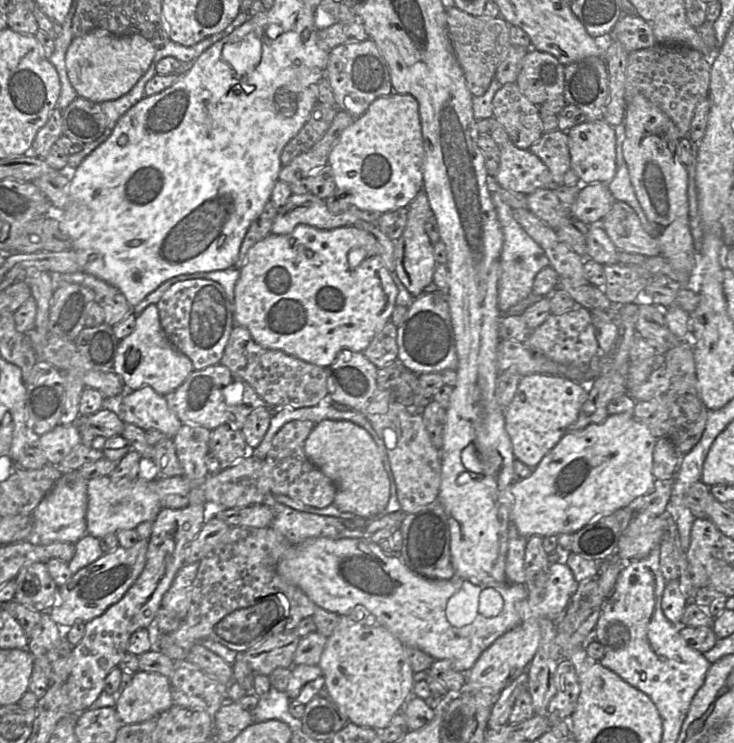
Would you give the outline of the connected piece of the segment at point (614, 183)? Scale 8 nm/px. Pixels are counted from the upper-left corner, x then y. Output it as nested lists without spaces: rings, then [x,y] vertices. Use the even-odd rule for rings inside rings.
[[[625,123],[613,127],[616,134],[616,173],[607,184],[608,188],[617,201],[628,204],[637,214],[644,231],[653,237],[653,227],[648,221],[632,186],[629,170],[623,157],[622,145],[625,140]]]

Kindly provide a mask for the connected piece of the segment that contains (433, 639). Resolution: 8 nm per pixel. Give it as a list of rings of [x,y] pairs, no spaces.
[[[369,536],[341,539],[310,538],[300,544],[290,545],[275,564],[275,570],[285,580],[298,586],[316,606],[338,615],[349,615],[355,606],[361,605],[374,617],[377,625],[388,629],[405,647],[417,648],[435,660],[450,660],[459,672],[468,672],[496,639],[521,622],[516,604],[528,597],[525,583],[491,586],[502,596],[504,604],[496,617],[486,618],[478,613],[482,587],[456,575],[450,580],[420,576],[407,567],[399,554],[385,554]]]

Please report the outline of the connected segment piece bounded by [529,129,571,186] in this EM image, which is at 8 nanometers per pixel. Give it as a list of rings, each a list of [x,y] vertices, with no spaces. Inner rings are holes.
[[[558,129],[544,132],[529,150],[548,168],[554,185],[563,185],[564,175],[571,165],[566,133]]]

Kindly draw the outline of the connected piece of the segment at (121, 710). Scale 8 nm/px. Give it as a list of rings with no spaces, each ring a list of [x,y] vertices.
[[[147,671],[134,674],[131,684],[116,696],[116,711],[124,724],[137,724],[158,717],[173,706],[169,677]]]

